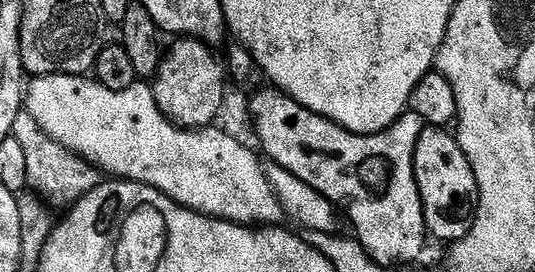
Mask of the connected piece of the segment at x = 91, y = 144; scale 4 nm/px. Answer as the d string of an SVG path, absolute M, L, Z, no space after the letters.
M69 73L34 77L31 82L24 89L29 120L103 174L151 185L185 209L245 227L246 217L234 217L242 205L230 205L230 201L246 201L246 197L266 193L262 197L262 217L250 217L250 227L274 227L283 220L278 196L263 162L258 162L259 154L219 127L183 129L175 125L158 109L149 84L136 83L128 91L108 91L97 79Z

